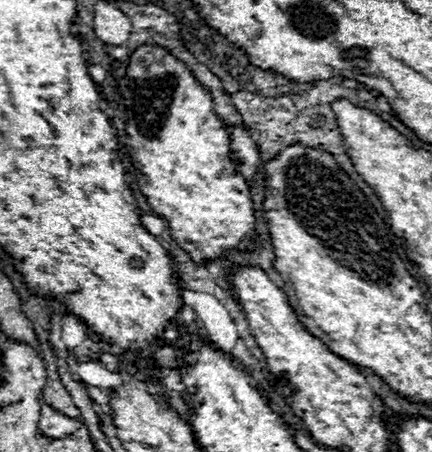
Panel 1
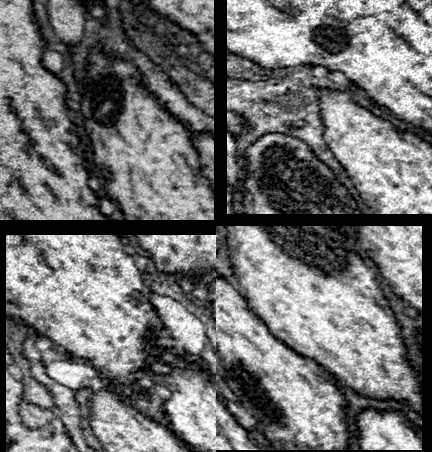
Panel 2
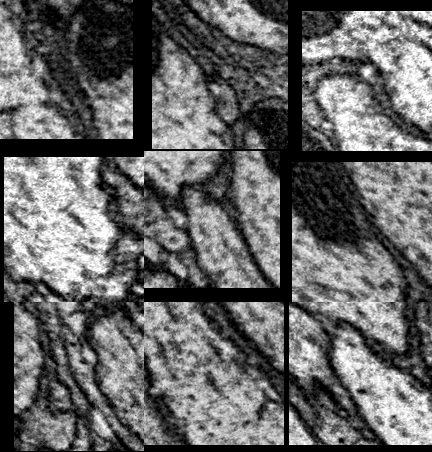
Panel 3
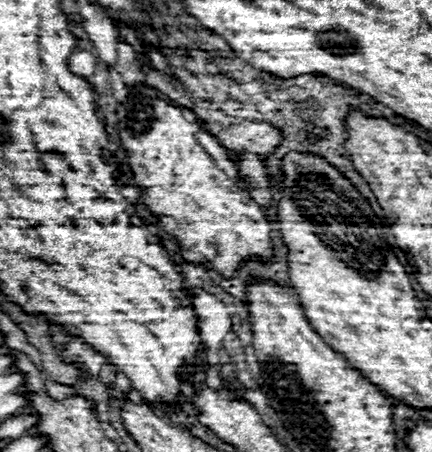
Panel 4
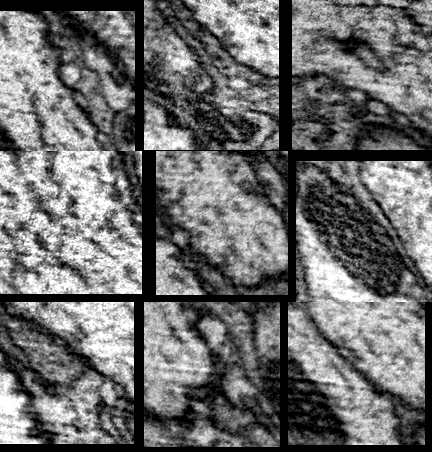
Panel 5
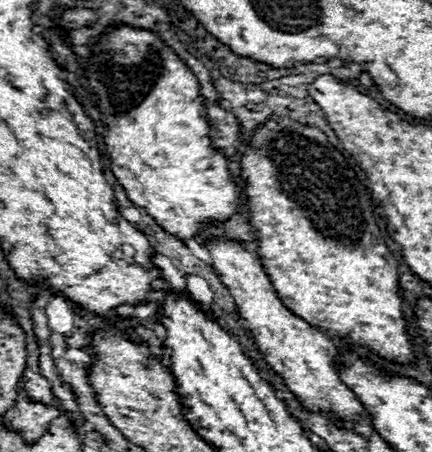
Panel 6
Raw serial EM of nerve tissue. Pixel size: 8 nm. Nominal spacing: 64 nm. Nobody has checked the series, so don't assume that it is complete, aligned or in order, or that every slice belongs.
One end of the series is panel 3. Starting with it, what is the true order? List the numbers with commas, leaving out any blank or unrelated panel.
3, 6, 1, 2, 4, 5

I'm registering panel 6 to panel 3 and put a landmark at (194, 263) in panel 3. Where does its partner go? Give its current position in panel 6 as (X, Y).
(210, 278)

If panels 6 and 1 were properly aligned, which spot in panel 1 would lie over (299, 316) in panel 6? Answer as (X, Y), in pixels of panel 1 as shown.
(317, 336)

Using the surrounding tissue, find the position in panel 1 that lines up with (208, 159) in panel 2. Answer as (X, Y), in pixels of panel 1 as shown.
(250, 170)

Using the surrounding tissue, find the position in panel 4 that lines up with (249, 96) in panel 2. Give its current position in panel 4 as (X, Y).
(264, 107)

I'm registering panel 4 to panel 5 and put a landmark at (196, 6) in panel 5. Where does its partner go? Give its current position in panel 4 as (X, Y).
(207, 11)

